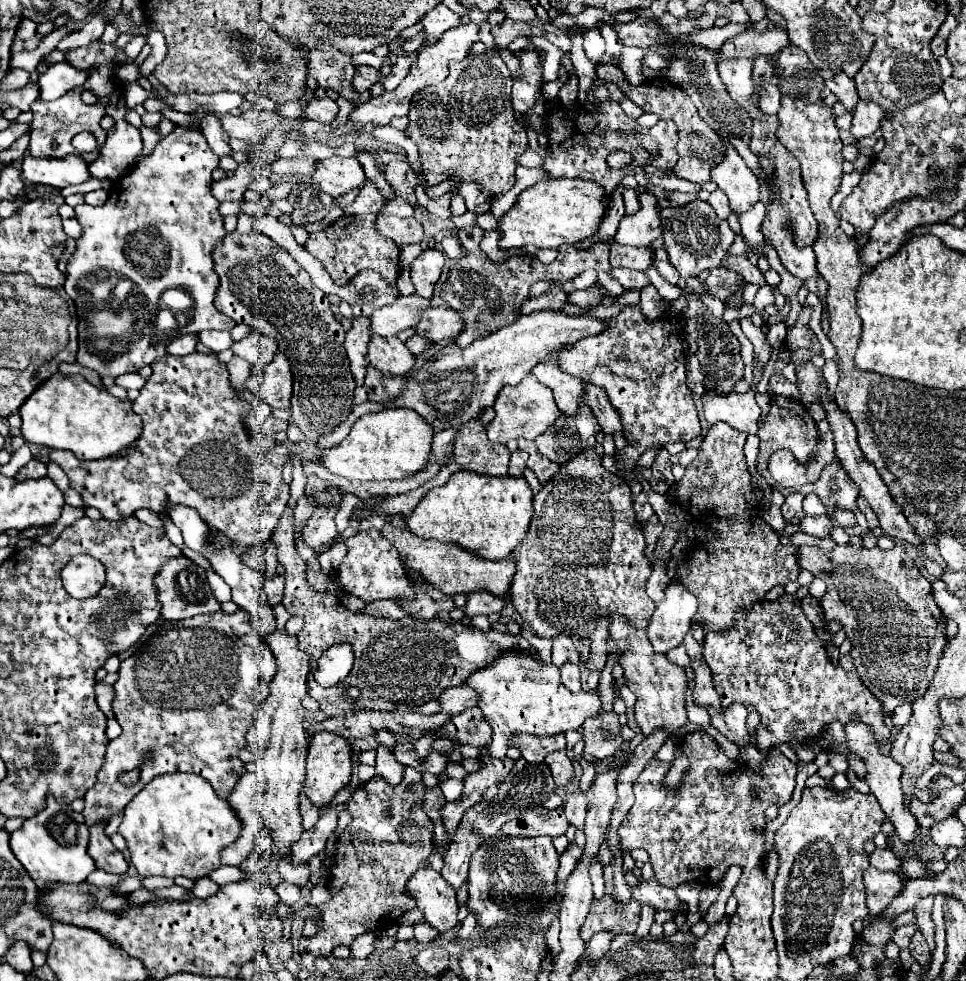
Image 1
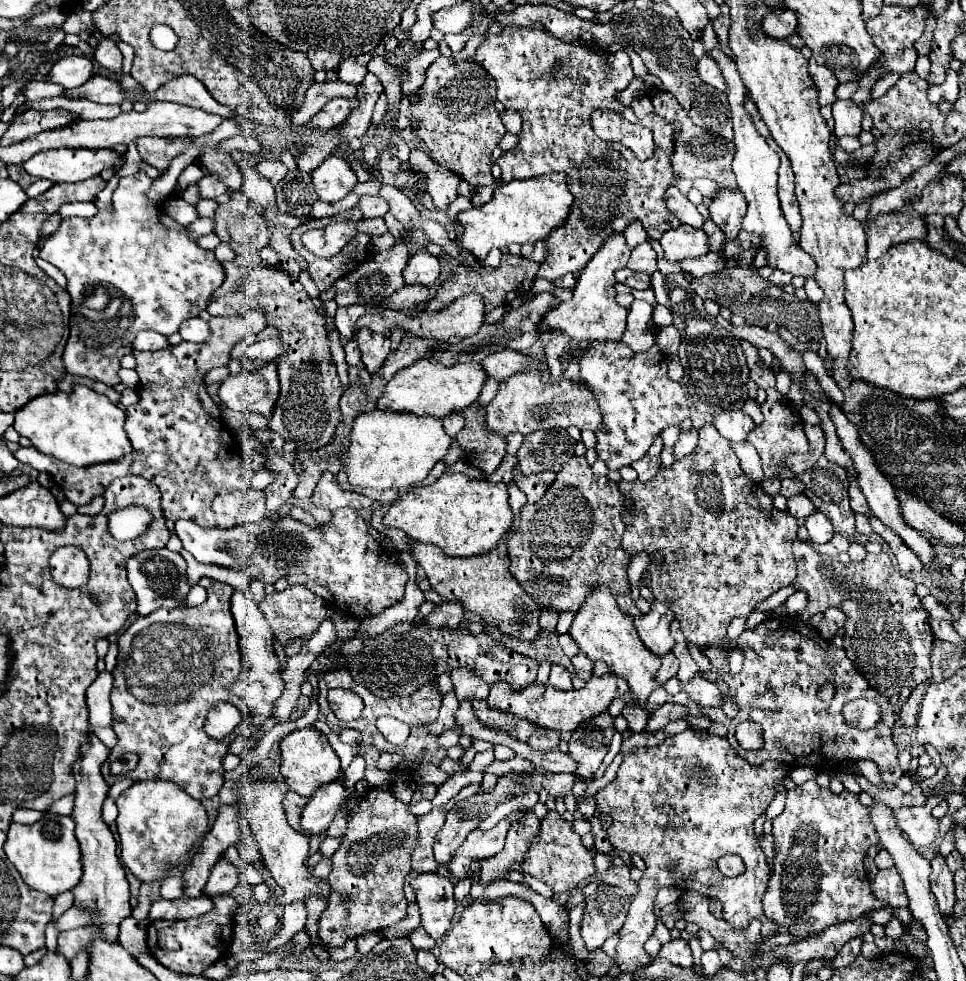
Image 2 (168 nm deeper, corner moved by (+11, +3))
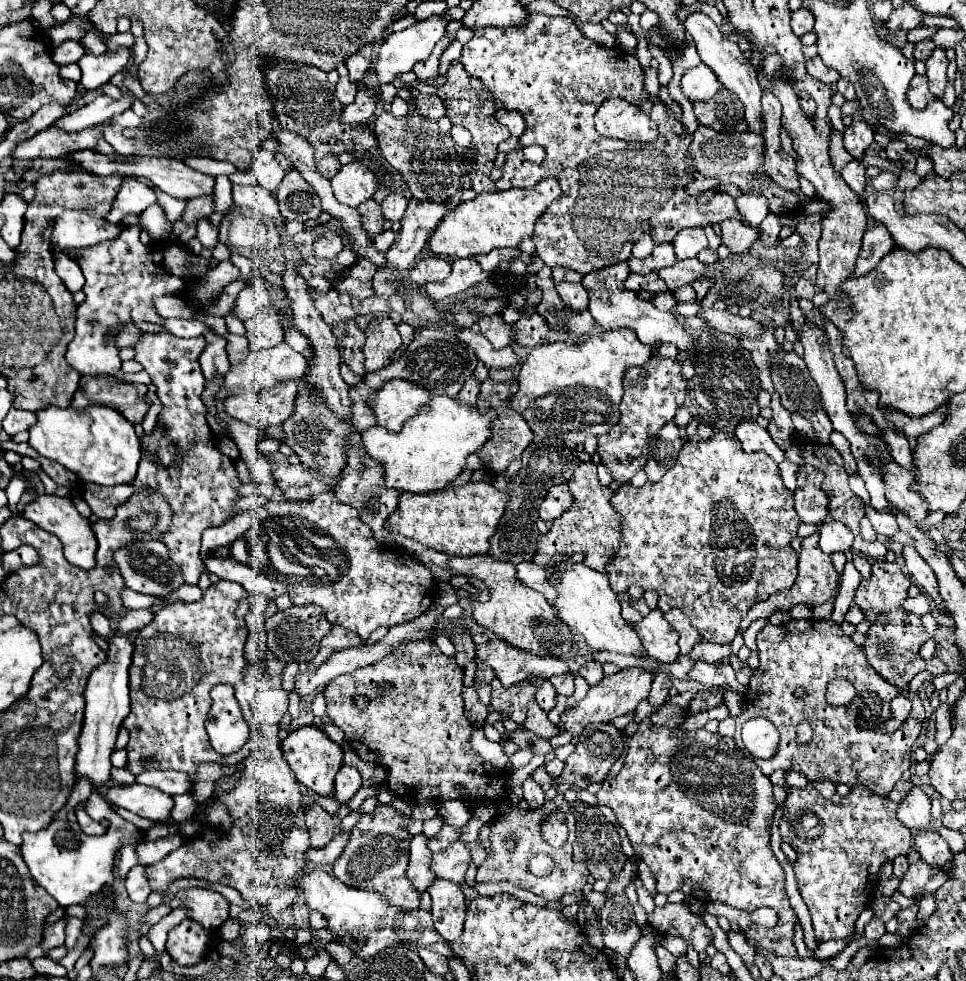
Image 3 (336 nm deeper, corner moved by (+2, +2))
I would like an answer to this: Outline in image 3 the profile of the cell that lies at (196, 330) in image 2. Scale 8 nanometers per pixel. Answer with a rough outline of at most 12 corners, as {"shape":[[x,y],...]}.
{"shape":[[165,318],[165,332],[179,338],[203,334],[205,324],[195,318]]}

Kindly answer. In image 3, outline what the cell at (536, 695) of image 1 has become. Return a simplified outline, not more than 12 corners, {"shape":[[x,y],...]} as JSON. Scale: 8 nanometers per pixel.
{"shape":[[623,668],[591,686],[563,728],[579,736],[593,722],[631,714],[655,674]]}

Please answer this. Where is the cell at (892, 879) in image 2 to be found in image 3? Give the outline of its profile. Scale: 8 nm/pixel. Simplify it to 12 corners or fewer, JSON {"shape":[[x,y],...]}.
{"shape":[[923,860],[909,864],[899,892],[905,896],[937,892],[945,870]]}

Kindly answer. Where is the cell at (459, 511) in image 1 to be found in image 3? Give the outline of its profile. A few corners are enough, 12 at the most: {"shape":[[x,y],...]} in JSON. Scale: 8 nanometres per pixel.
{"shape":[[487,482],[401,494],[389,526],[477,556],[509,496]]}

